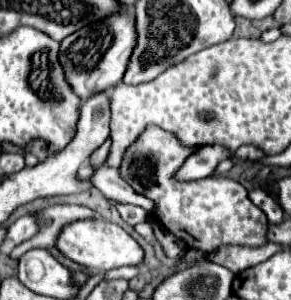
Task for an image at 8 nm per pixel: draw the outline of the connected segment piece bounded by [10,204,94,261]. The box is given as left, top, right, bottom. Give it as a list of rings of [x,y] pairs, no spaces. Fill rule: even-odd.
[[[58,204],[58,206],[48,206],[36,212],[38,218],[38,232],[30,240],[22,242],[14,248],[10,257],[19,260],[28,250],[33,248],[52,248],[54,240],[58,238],[58,232],[74,222],[74,220],[84,220],[84,218],[94,218],[94,212],[84,206],[74,206],[74,204]]]

